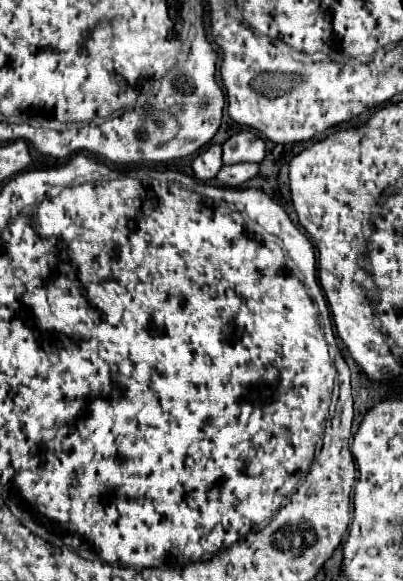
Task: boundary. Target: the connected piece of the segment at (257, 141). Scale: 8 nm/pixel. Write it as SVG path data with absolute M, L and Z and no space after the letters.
M240 131L224 143L224 163L260 163L266 155L264 141L252 131Z

